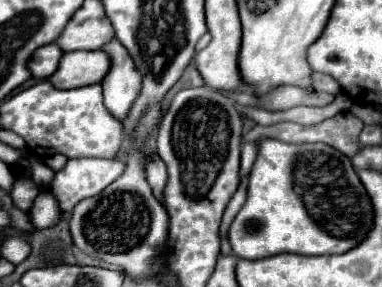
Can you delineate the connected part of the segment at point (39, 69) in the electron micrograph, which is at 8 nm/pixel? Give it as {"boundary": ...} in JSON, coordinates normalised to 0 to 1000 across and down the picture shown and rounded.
{"boundary":[[[144,153],[107,160],[86,181],[71,237],[76,237],[86,272],[128,272],[149,244],[160,195],[165,195],[165,181]]]}

